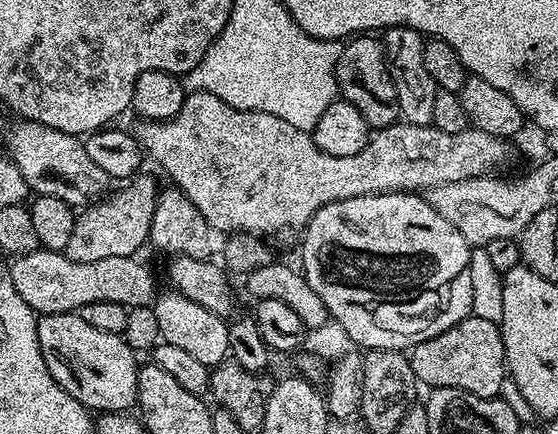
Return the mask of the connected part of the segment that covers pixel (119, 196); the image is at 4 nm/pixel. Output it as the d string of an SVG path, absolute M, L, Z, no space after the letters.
M140 173L125 182L121 191L113 190L103 201L97 201L81 210L76 217L70 245L63 254L70 261L103 261L105 257L135 256L143 243L149 242L158 186L150 176Z

